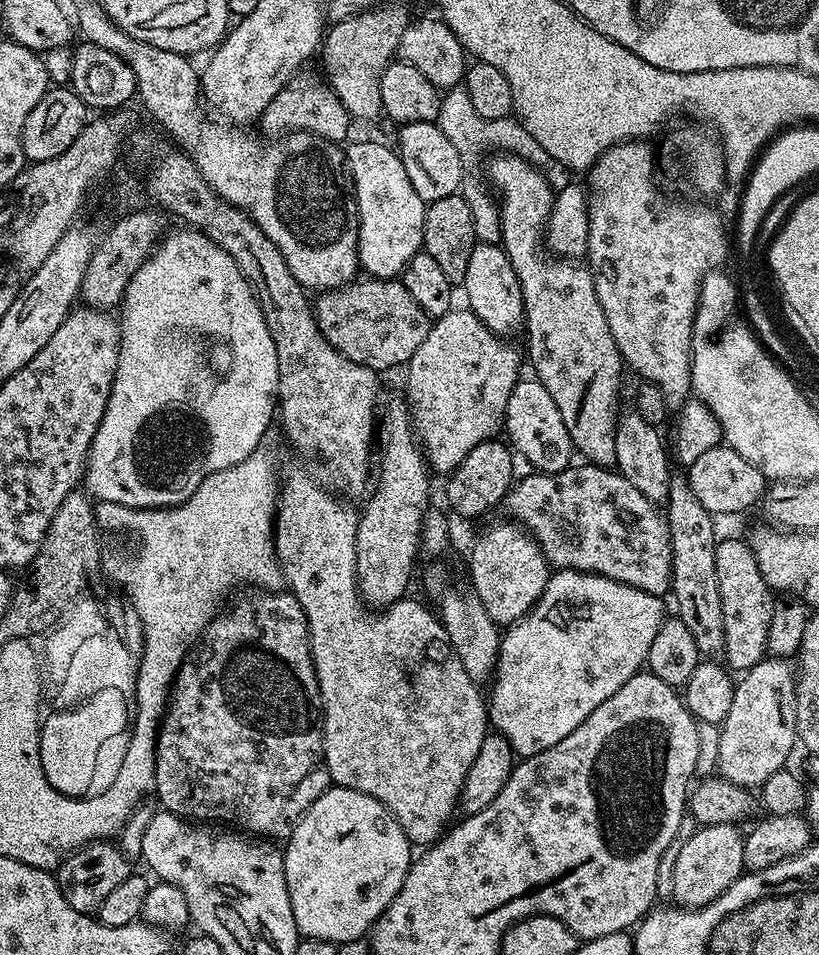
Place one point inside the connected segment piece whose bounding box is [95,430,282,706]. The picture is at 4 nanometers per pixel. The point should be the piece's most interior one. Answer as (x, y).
(223, 537)

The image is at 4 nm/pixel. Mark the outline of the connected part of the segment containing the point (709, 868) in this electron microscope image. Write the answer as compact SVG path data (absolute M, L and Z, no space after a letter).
M709 824L695 829L697 832L685 842L679 845L676 861L671 863L674 870L674 890L670 893L671 899L681 908L699 910L724 893L739 876L745 875L744 866L744 840L745 833L734 824Z

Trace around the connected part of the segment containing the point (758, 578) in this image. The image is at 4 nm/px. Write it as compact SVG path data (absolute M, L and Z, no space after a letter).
M721 539L716 546L716 565L726 630L722 656L731 669L743 674L765 659L774 609L774 593L766 578L762 578L762 570L758 570L751 545L745 539Z

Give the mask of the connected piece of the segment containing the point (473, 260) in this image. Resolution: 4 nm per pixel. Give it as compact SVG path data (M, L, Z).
M478 242L471 251L466 278L462 285L468 301L469 311L493 333L506 338L521 331L524 321L524 299L521 284L514 272L514 266L501 245Z

